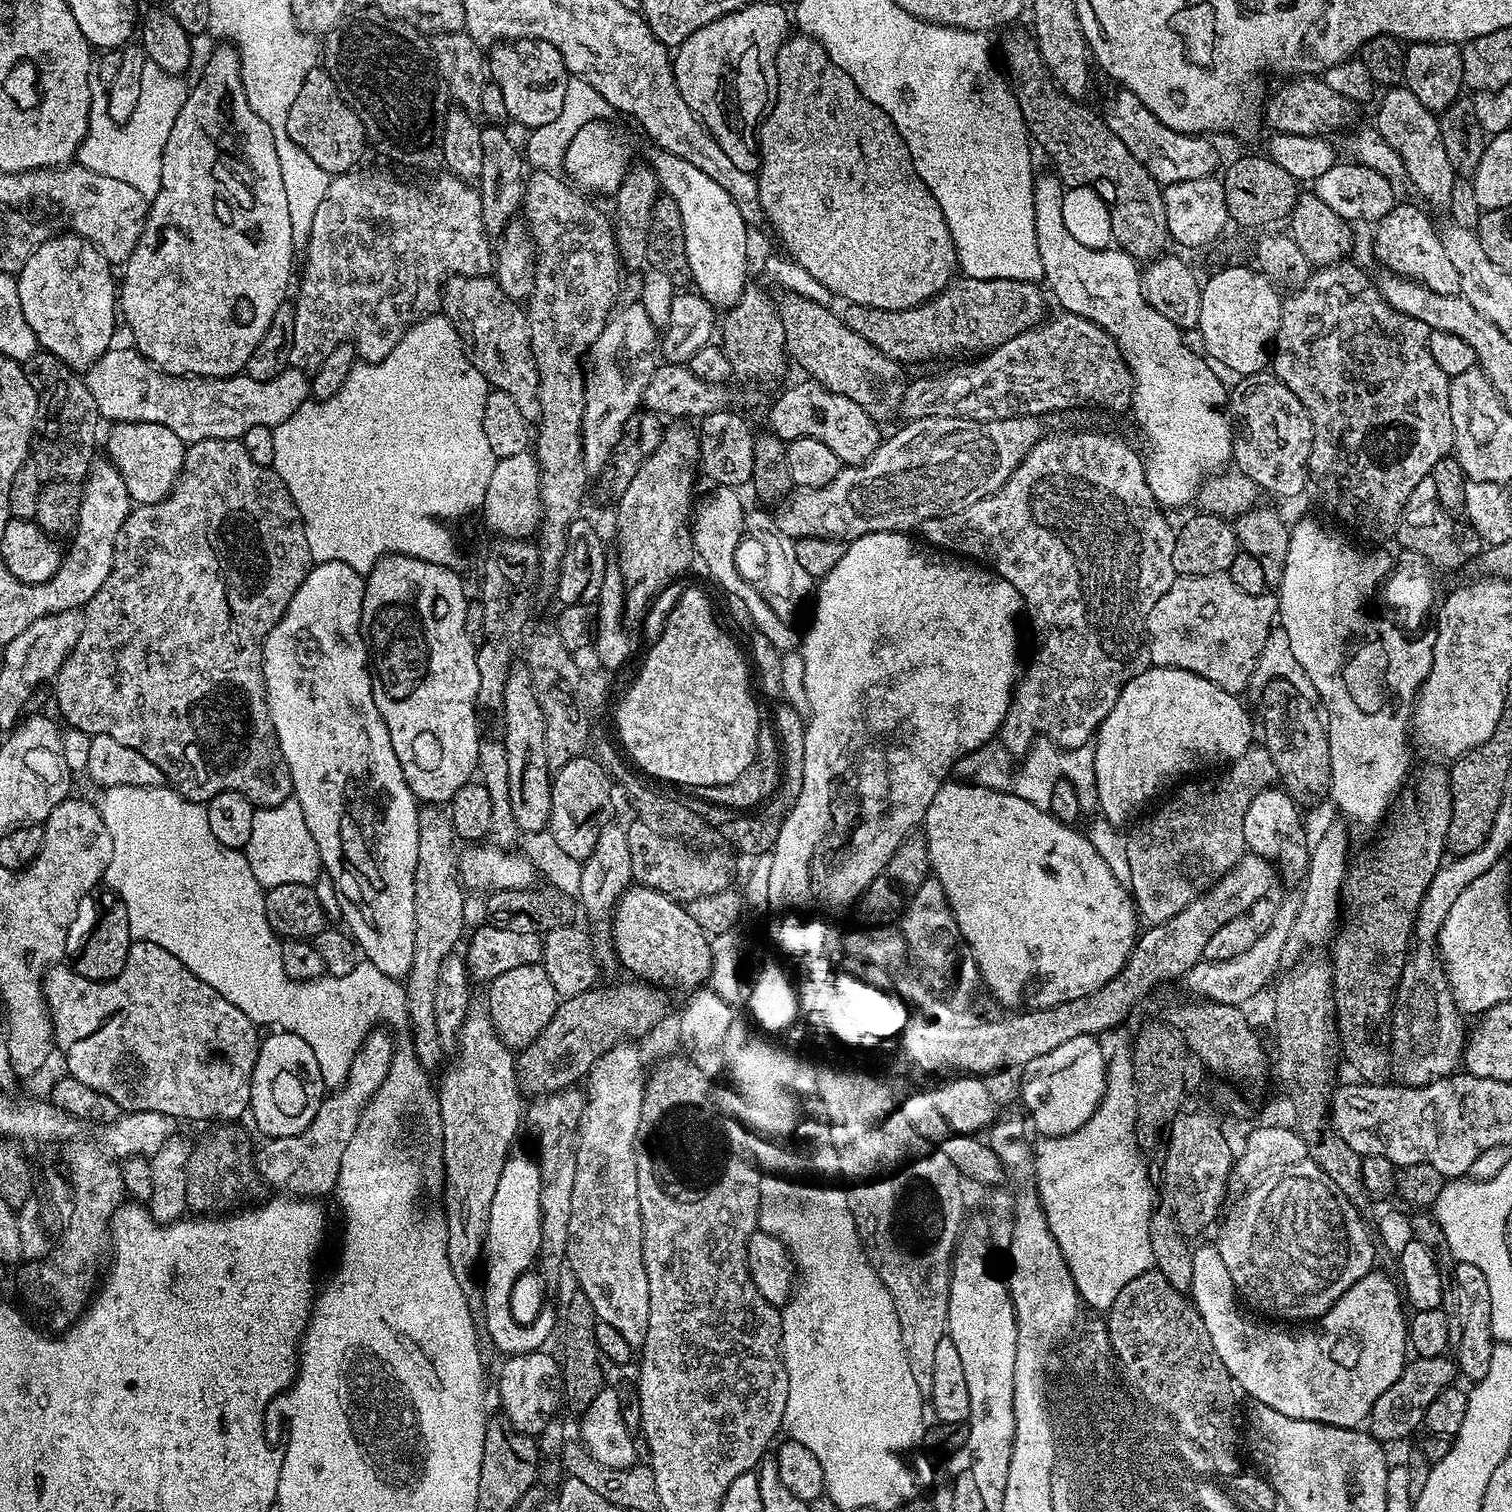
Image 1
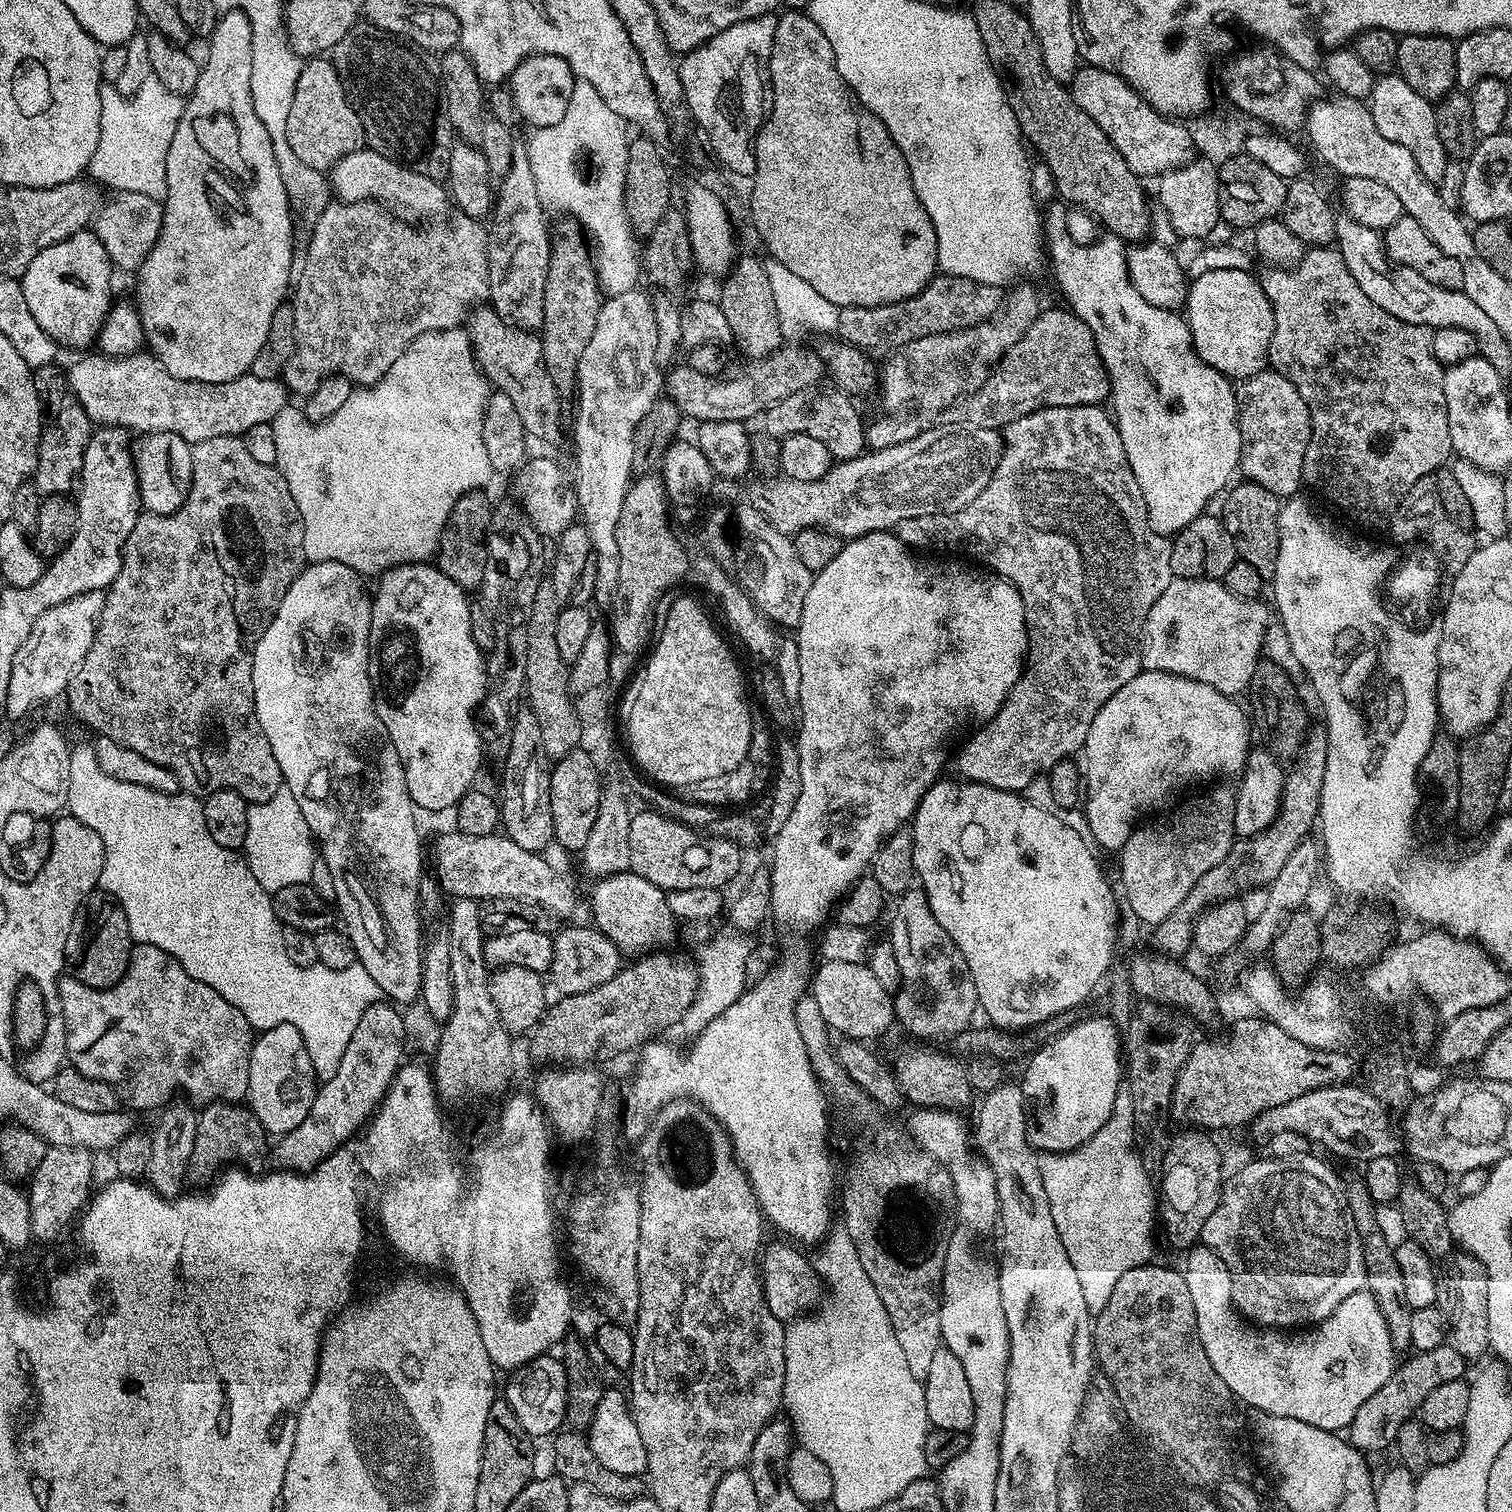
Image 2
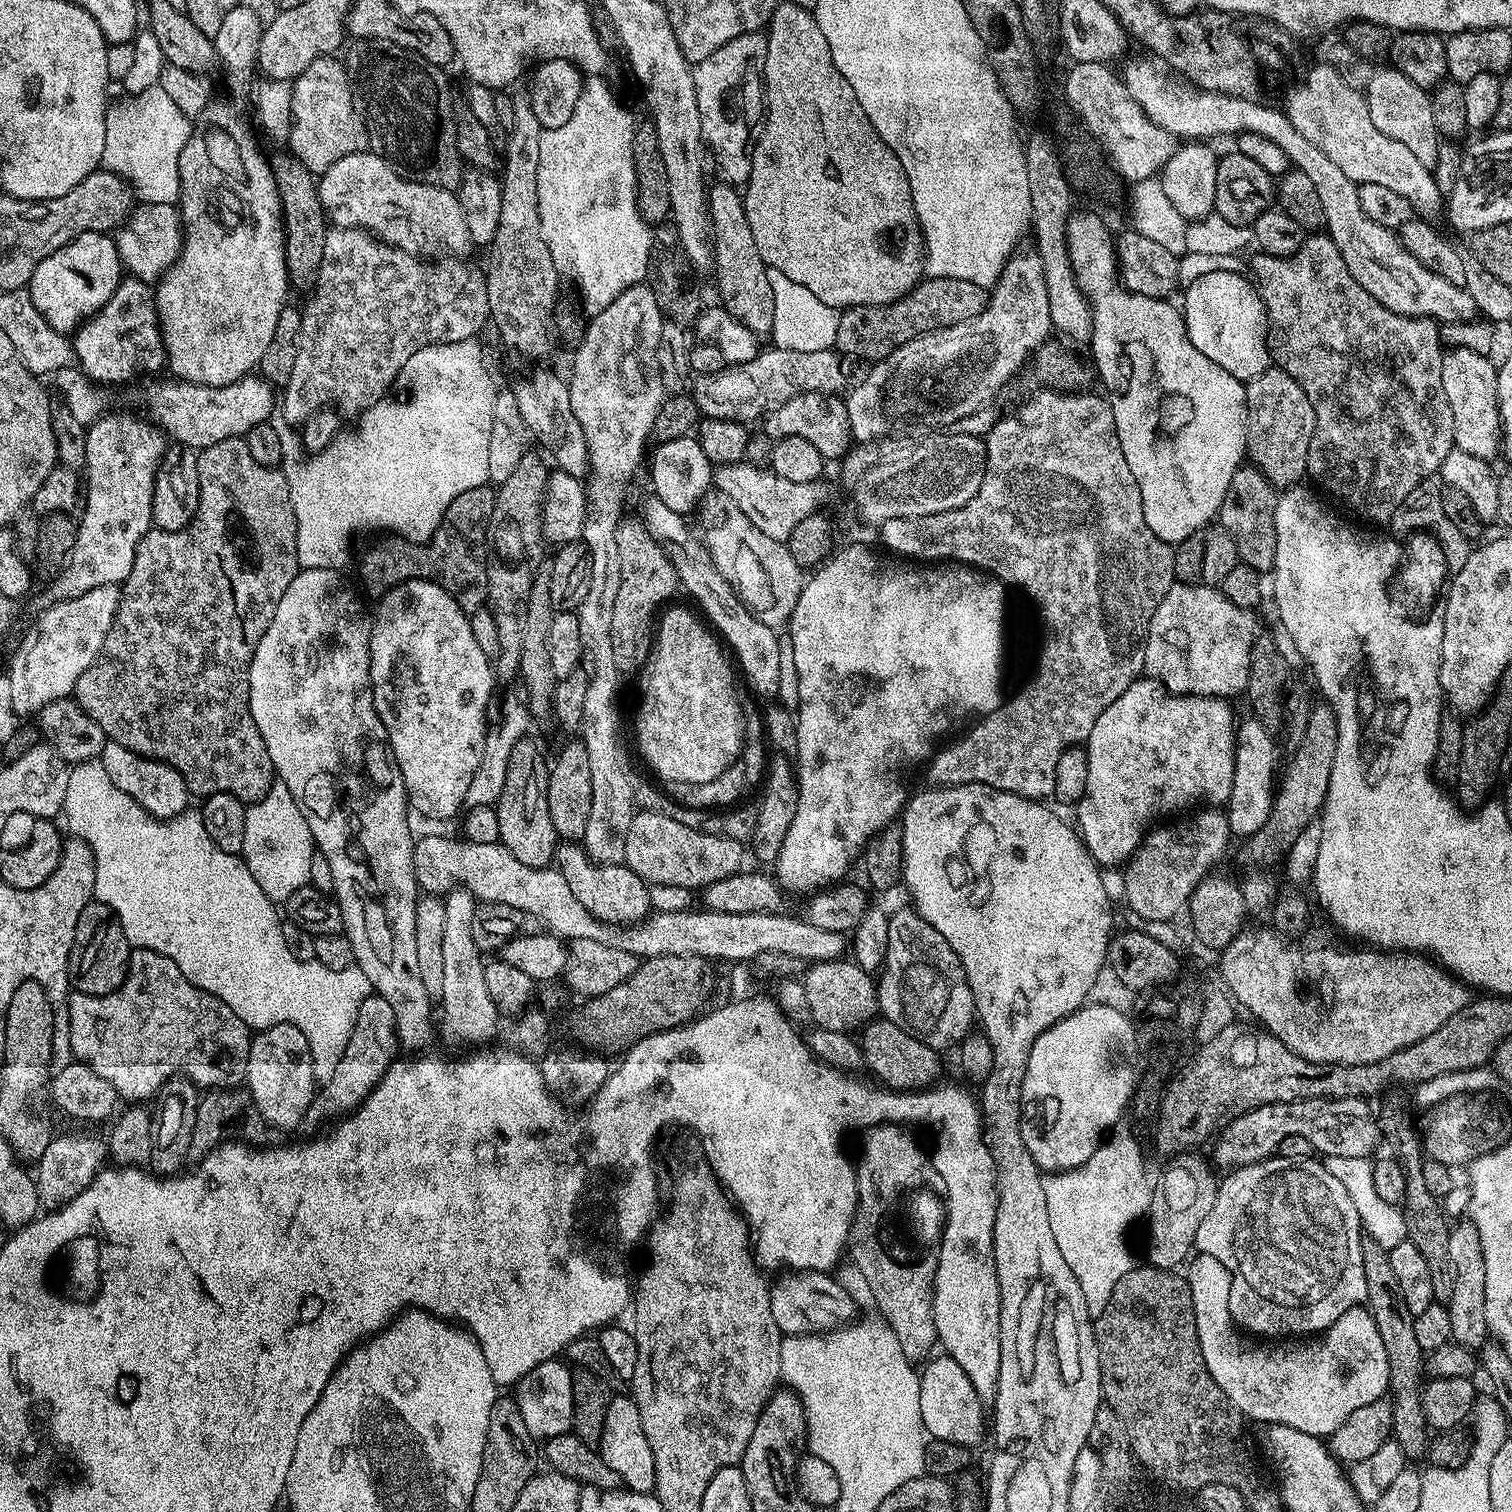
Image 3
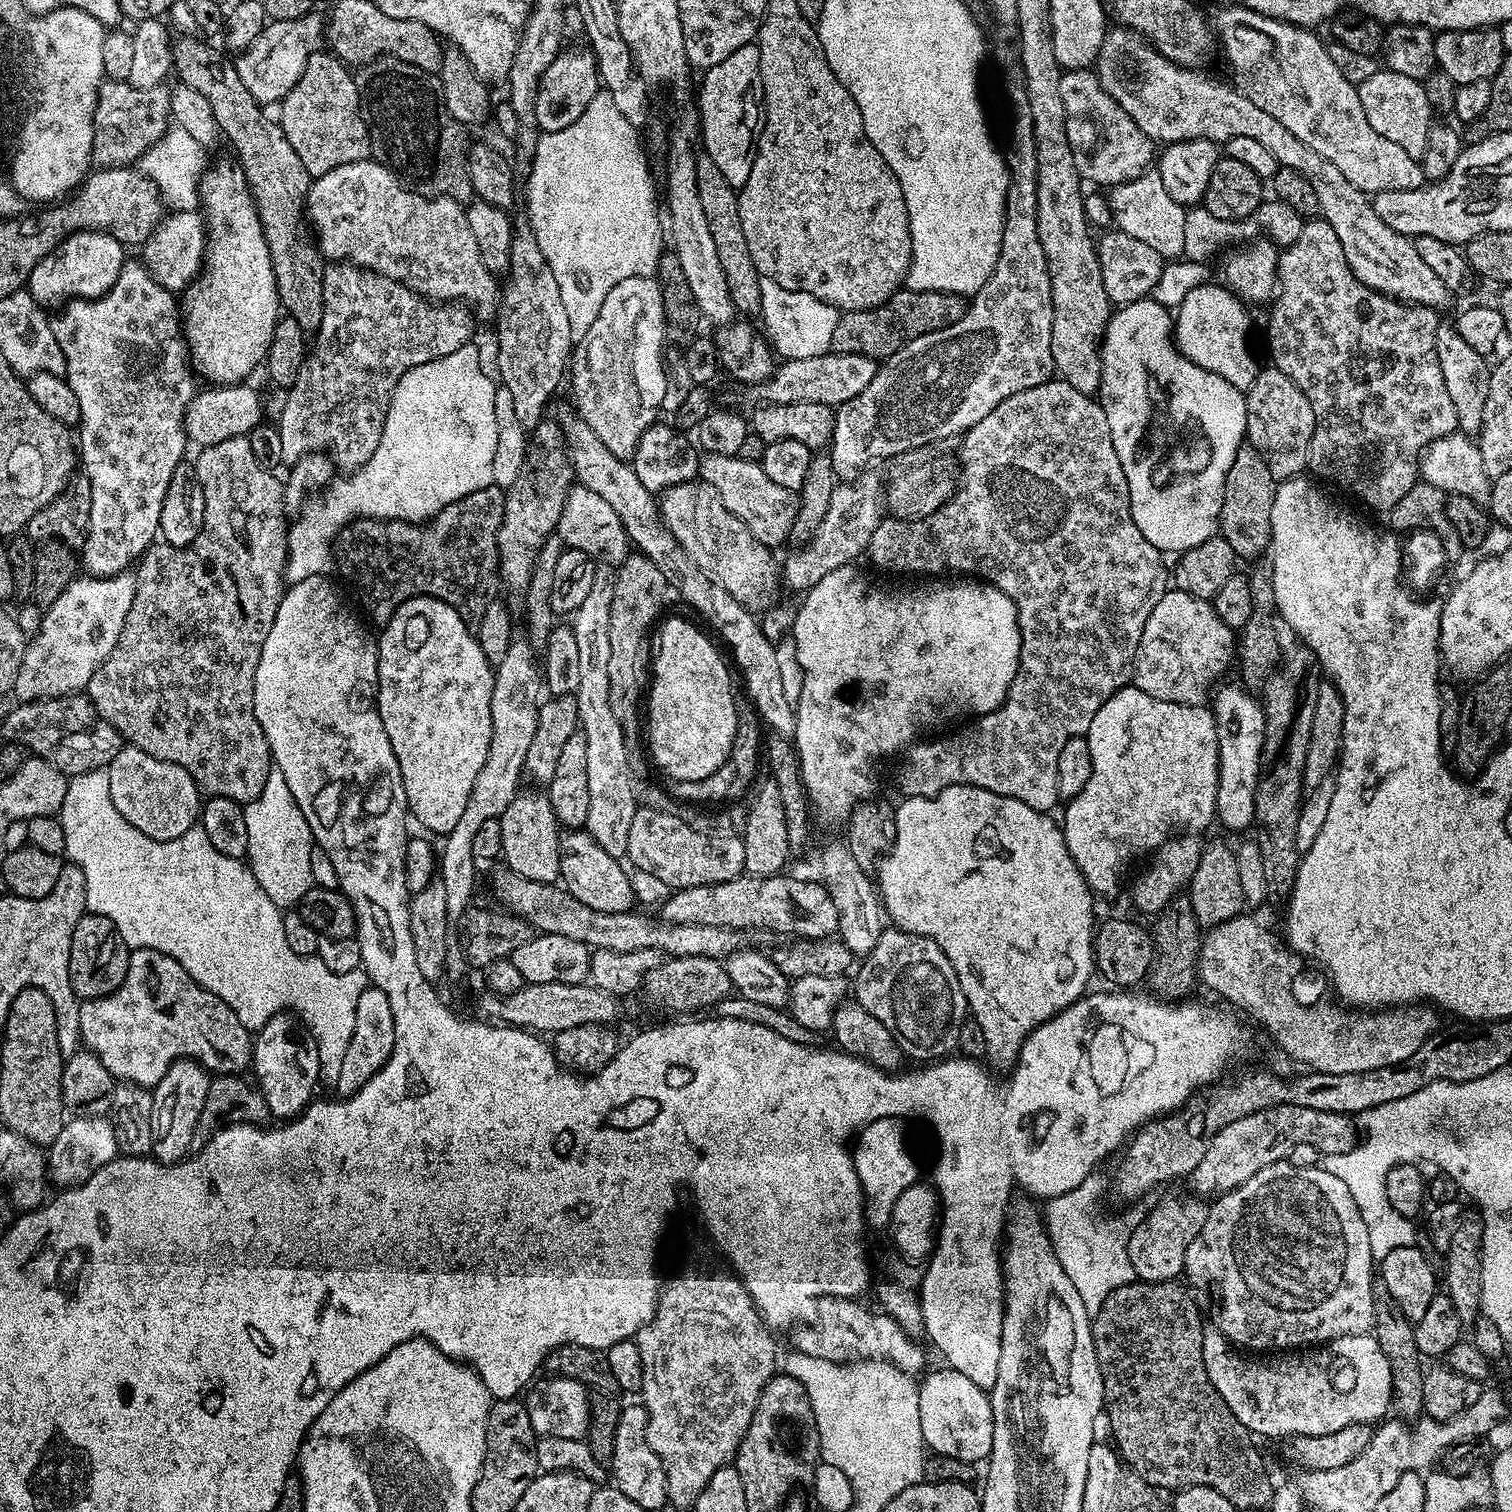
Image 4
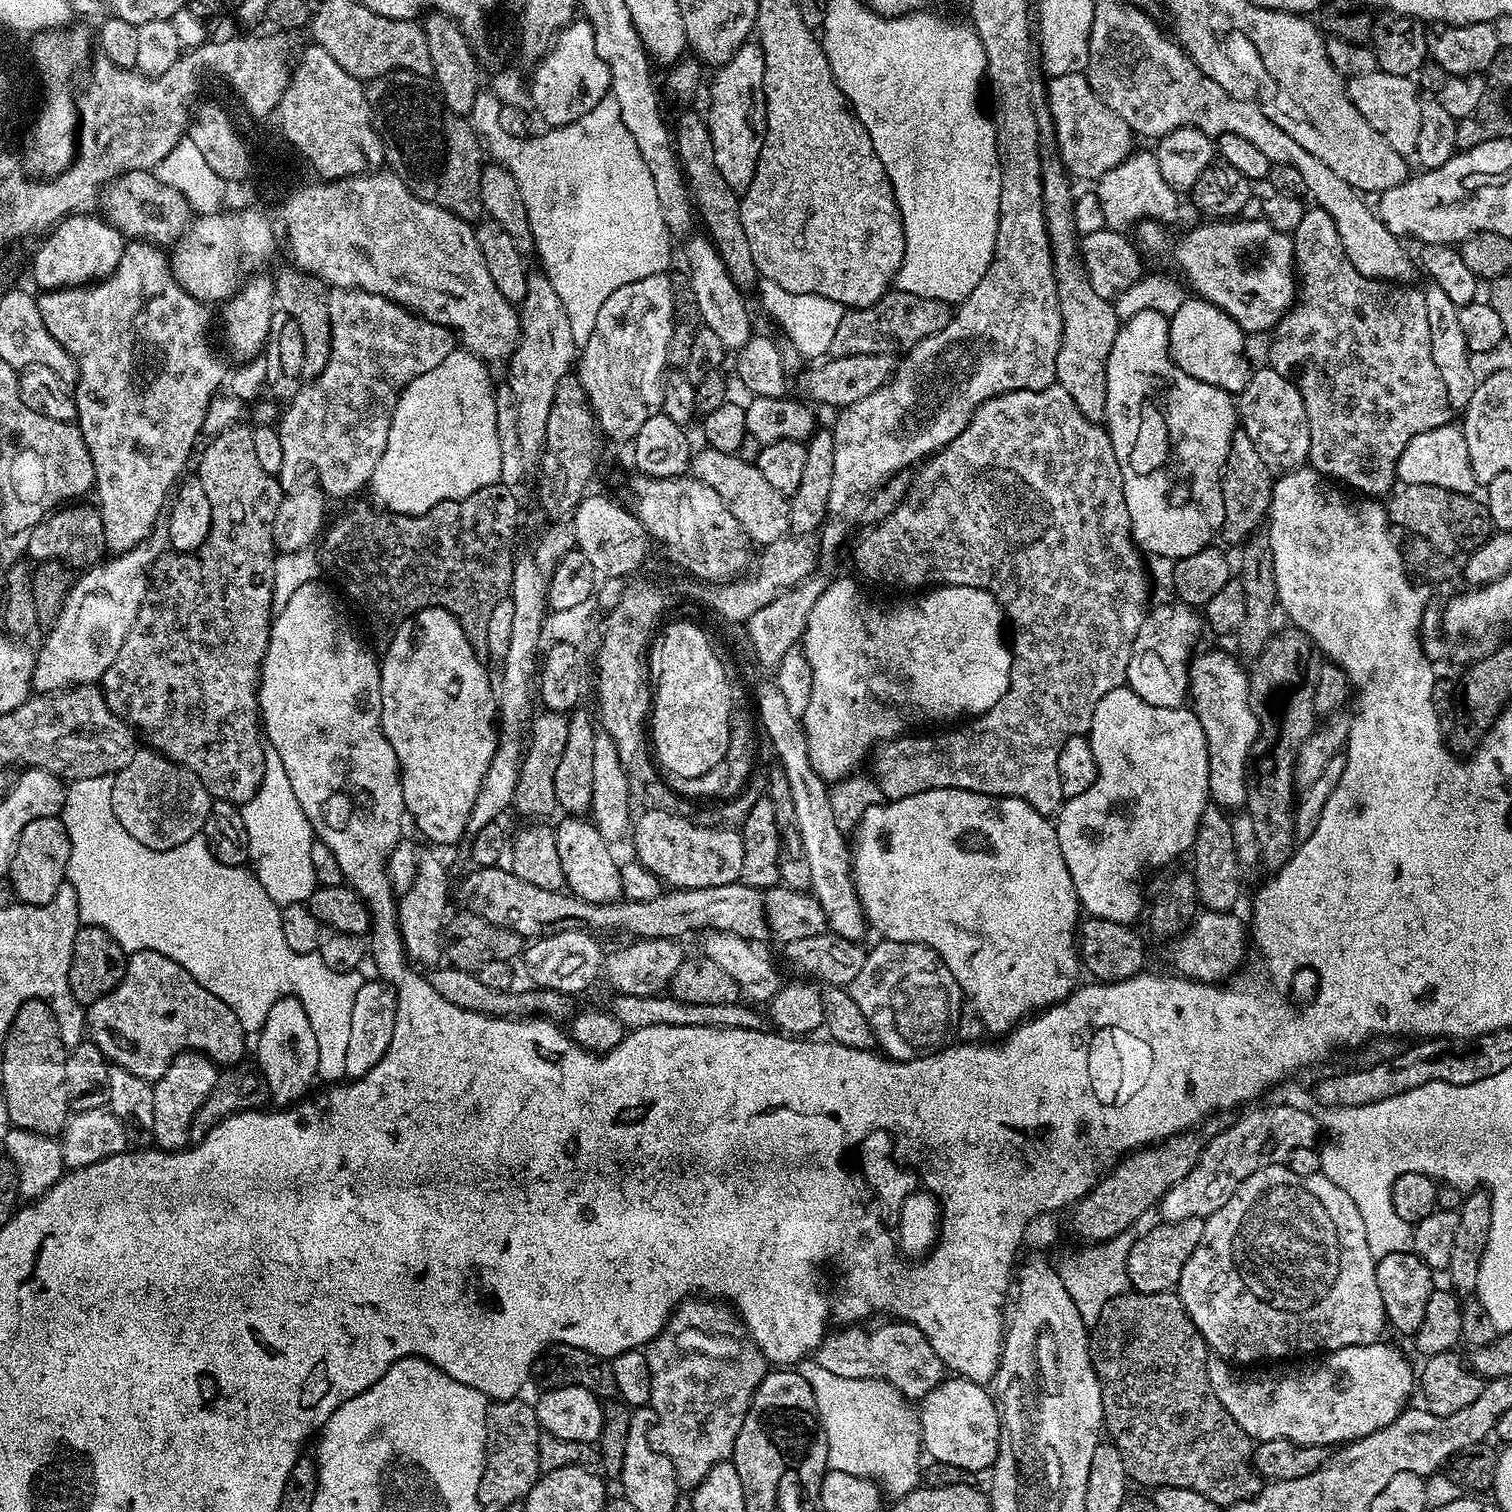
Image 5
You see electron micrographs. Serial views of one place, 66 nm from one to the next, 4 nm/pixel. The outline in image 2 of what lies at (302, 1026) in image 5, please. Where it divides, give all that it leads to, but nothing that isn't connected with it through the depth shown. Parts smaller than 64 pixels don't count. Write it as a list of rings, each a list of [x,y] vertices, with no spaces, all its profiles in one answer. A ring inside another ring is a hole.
[[[279,1024],[266,1028],[253,1039],[246,1100],[258,1122],[262,1122],[273,1137],[286,1135],[302,1122],[302,1118],[306,1118],[306,1114],[310,1114],[317,1087],[316,1071],[310,1062],[306,1042],[294,1026]]]

